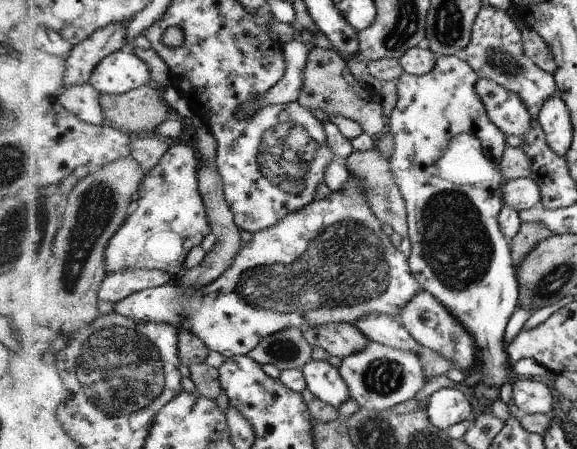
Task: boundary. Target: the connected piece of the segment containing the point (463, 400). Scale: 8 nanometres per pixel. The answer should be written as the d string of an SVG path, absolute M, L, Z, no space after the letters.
M442 388L429 397L426 412L438 429L449 430L455 424L470 420L474 416L474 407L460 390Z

